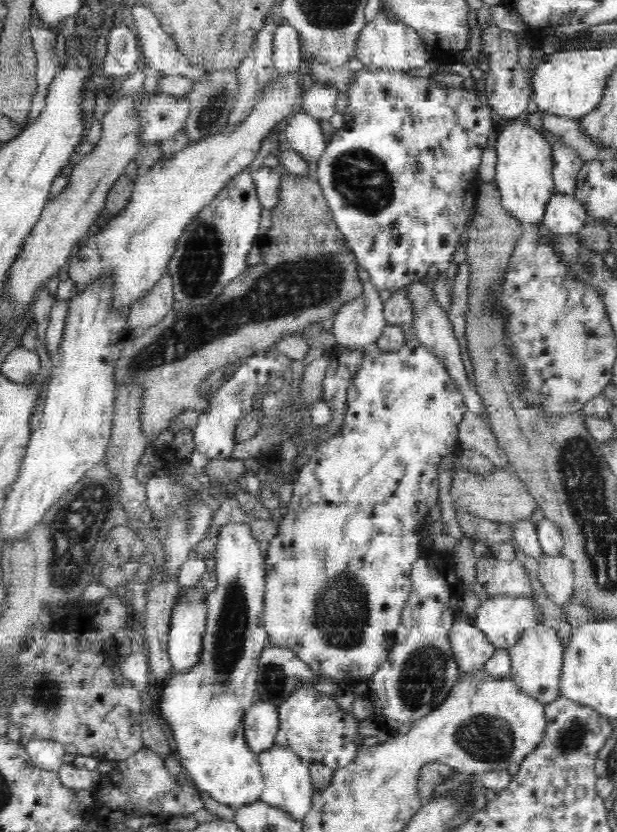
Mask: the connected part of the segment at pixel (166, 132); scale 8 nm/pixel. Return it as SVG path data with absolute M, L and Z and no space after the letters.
M151 95L138 104L141 146L161 143L183 128L191 112L190 95Z

